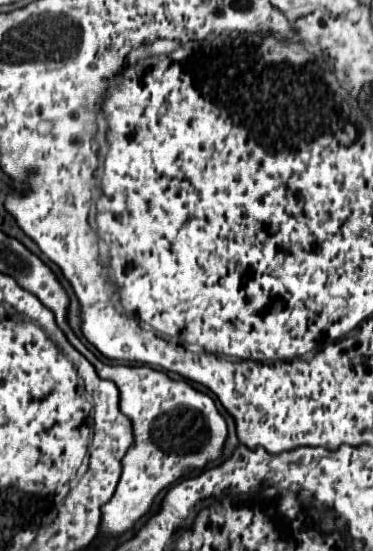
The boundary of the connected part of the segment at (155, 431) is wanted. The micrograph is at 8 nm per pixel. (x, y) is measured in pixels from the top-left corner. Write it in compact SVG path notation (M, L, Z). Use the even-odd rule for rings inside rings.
M97 361L95 369L101 379L109 379L119 387L121 413L133 421L135 445L123 459L123 473L113 499L101 509L101 533L121 535L151 509L161 489L175 483L185 471L201 469L207 461L221 455L227 439L227 425L209 395L195 391L185 381L169 379L163 371L143 365L107 365L103 361ZM177 409L187 409L187 415L167 415Z

